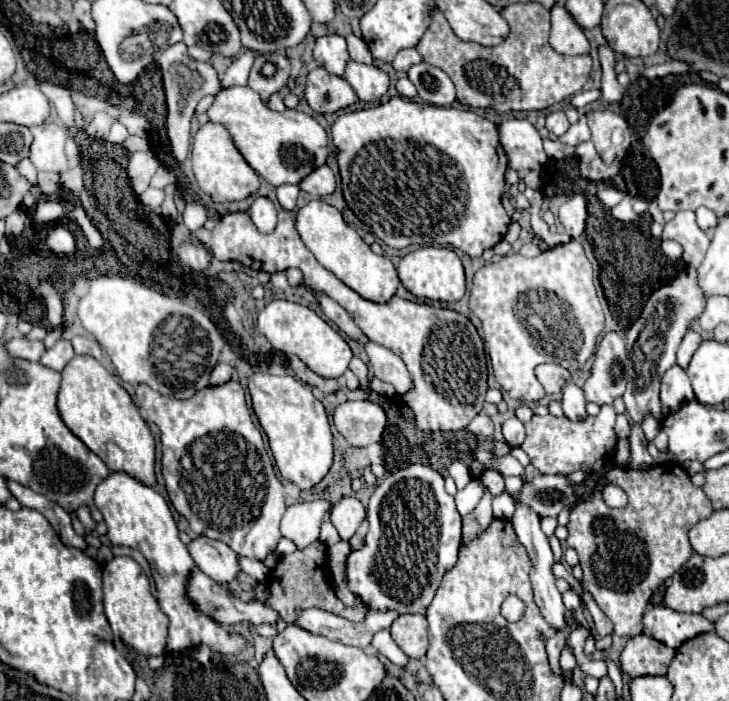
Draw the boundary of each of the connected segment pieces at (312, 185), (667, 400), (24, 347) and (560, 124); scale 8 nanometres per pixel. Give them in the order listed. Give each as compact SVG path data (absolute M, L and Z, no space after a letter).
M323 164L321 168L315 168L309 176L305 176L305 180L301 180L299 188L313 196L327 196L335 190L335 176L333 176L331 168L327 164Z
M673 366L665 372L661 380L661 404L663 404L663 414L675 412L681 408L685 402L693 400L693 390L689 384L689 376L681 366Z
M13 338L3 344L5 344L5 350L9 352L9 356L17 356L17 358L29 360L29 362L37 362L41 358L41 354L45 352L43 342L31 342L27 338Z
M555 110L555 112L551 112L547 116L547 130L553 132L555 136L565 134L567 128L569 128L569 120L567 120L567 116L565 116L563 110Z

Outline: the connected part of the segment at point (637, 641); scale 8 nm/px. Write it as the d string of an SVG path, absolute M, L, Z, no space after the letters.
M647 634L631 638L621 652L621 668L629 678L637 676L665 676L669 660L673 660L673 648L657 642Z

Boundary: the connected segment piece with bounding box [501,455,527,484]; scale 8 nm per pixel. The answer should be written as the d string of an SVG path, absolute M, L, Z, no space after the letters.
M510 455L501 456L501 475L520 476L523 484L527 484L527 476L525 476L525 468L517 459Z

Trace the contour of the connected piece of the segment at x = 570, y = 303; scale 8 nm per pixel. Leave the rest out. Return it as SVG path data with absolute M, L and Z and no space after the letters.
M577 240L549 248L535 258L521 254L501 256L497 262L485 264L473 276L469 310L479 316L483 324L483 342L489 352L495 380L501 388L521 402L539 402L543 398L543 386L535 378L535 366L541 362L557 362L567 370L579 370L597 348L597 338L603 334L605 318L593 286L593 270L583 246Z

